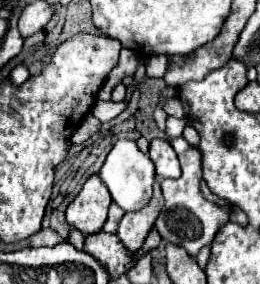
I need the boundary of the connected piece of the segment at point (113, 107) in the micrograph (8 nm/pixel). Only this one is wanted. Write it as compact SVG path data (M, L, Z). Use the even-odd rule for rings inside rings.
M97 99L95 104L92 107L92 115L98 120L103 122L108 122L115 117L117 117L121 112L123 112L127 107L125 101L116 103L112 100L102 101Z

